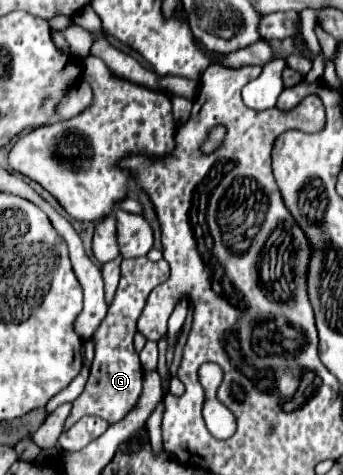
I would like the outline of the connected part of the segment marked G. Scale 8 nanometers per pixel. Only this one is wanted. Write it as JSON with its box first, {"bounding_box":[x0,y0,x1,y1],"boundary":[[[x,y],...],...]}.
{"bounding_box":[64,257,170,431],"boundary":[[[146,257],[122,259],[122,277],[120,277],[116,297],[112,305],[108,307],[108,315],[104,317],[100,327],[90,337],[96,347],[96,357],[90,369],[86,389],[74,401],[72,413],[68,415],[64,423],[64,431],[68,431],[84,415],[98,415],[112,425],[112,423],[122,421],[136,407],[140,393],[142,393],[142,381],[144,381],[144,369],[134,349],[136,321],[146,305],[148,293],[156,285],[168,281],[168,277],[170,277],[170,265],[166,263],[166,259],[160,259],[156,263]]]}

